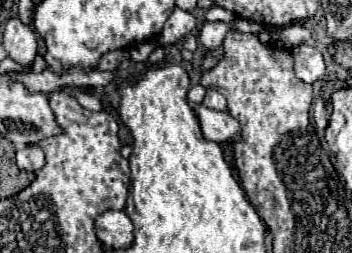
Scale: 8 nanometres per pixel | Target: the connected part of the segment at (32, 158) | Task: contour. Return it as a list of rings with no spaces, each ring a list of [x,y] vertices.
[[[30,145],[30,147],[24,147],[24,149],[18,149],[16,151],[16,163],[20,169],[26,169],[26,171],[38,171],[42,169],[44,165],[44,153],[40,147],[36,145]]]

